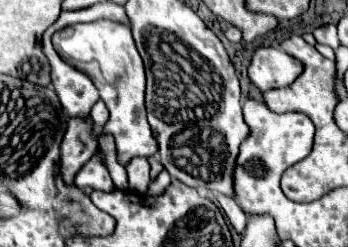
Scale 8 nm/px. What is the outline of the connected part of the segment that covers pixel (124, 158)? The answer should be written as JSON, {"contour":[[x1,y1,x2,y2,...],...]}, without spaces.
{"contour":[[105,18,89,24,73,24,53,34,53,46,69,66,91,78,101,100,107,104,109,120,103,132,115,136,119,162,125,166,133,156,153,156,157,152,157,140,145,116,145,68,135,48,131,28]]}

